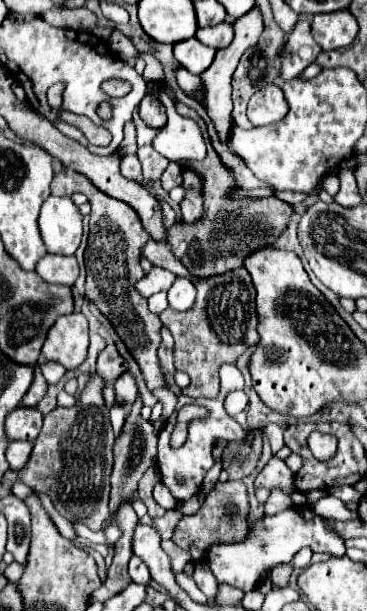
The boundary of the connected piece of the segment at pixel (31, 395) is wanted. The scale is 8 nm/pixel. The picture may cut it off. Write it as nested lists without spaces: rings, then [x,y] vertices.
[[[36,363],[34,365],[34,381],[32,381],[32,387],[28,389],[28,393],[24,395],[24,401],[22,401],[22,405],[26,405],[26,407],[34,407],[44,395],[46,395],[46,389],[48,389],[48,383],[46,383],[46,379],[44,379],[44,375],[42,375],[42,371],[40,371],[40,365]]]

